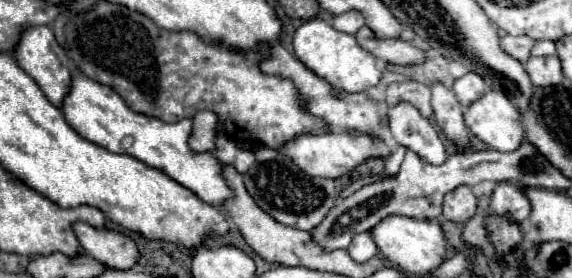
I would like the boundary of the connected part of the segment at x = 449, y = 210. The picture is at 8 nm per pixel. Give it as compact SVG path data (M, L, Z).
M458 186L444 198L444 218L456 224L464 224L476 214L476 204L478 200L472 194L470 186Z

